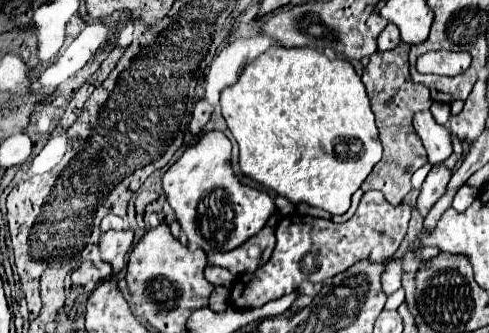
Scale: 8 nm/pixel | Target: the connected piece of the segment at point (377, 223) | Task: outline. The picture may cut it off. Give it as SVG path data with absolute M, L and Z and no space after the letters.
M375 190L365 192L353 218L341 224L335 224L325 218L301 216L297 212L283 216L275 230L277 246L274 248L273 256L257 272L237 276L229 300L235 308L241 310L261 308L269 300L277 300L283 294L295 292L303 280L323 282L327 278L333 278L335 274L353 266L359 258L369 256L373 262L391 260L391 256L399 248L407 232L409 220L411 220L411 208L407 204L391 206L383 198L383 194Z

